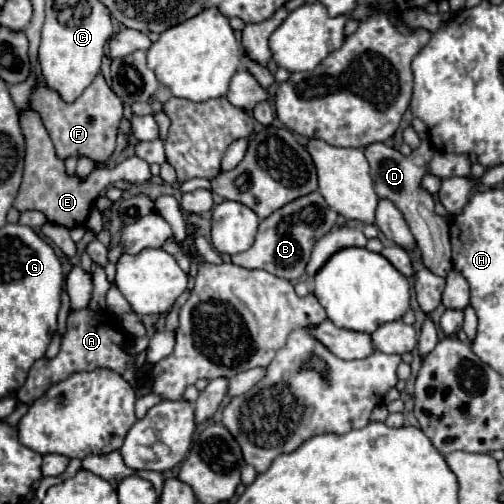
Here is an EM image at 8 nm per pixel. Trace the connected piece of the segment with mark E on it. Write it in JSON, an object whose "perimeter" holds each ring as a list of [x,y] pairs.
{"perimeter":[[[26,111],[20,115],[20,125],[22,125],[22,133],[26,137],[26,157],[24,157],[24,179],[20,185],[20,191],[16,195],[14,207],[18,211],[26,211],[26,209],[36,209],[42,211],[50,223],[62,225],[62,227],[76,227],[76,225],[84,225],[88,213],[90,213],[90,205],[96,201],[96,197],[100,195],[100,191],[104,191],[110,183],[123,180],[132,184],[143,183],[152,177],[150,173],[150,165],[145,160],[134,155],[127,158],[114,169],[108,167],[96,167],[88,179],[82,183],[78,181],[78,177],[68,177],[62,159],[56,157],[50,135],[46,131],[46,127],[42,125],[40,117],[36,111]]]}

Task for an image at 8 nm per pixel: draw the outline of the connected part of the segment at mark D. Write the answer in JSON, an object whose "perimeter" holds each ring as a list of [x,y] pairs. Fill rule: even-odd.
{"perimeter":[[[424,139],[418,149],[412,149],[410,155],[402,155],[398,149],[388,147],[384,143],[372,143],[366,147],[366,159],[370,163],[370,177],[374,181],[376,195],[382,199],[390,199],[404,215],[406,223],[410,225],[410,231],[420,247],[422,261],[426,269],[430,269],[434,275],[446,277],[452,269],[450,259],[450,239],[448,239],[448,219],[434,213],[434,199],[428,191],[422,189],[422,177],[426,175],[428,161],[434,155],[434,147],[430,139]]]}

